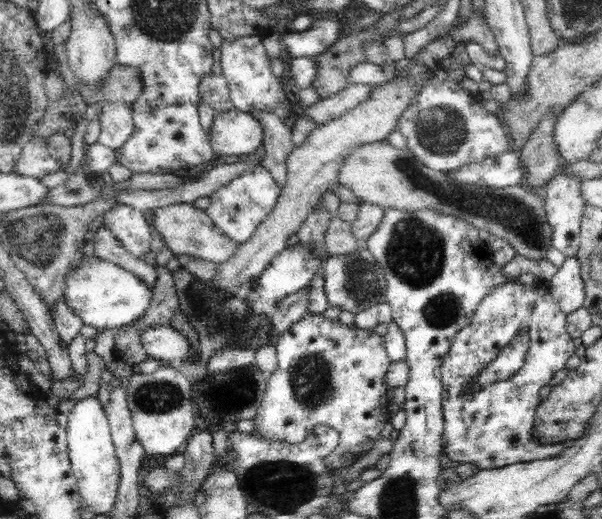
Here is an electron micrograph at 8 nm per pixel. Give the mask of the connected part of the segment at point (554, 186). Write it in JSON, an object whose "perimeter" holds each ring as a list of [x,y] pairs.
{"perimeter":[[[561,163],[555,174],[547,181],[543,192],[548,225],[552,226],[552,245],[565,256],[574,256],[581,242],[581,218],[586,208],[584,200],[581,199],[580,185],[583,179],[568,172],[568,164]]]}

